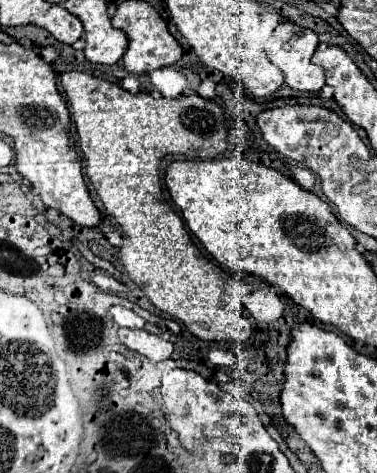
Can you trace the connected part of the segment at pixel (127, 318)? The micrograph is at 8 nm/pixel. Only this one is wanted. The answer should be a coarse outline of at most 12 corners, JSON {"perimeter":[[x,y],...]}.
{"perimeter":[[122,305],[110,307],[120,327],[142,329],[144,319]]}

